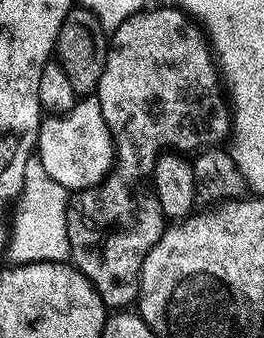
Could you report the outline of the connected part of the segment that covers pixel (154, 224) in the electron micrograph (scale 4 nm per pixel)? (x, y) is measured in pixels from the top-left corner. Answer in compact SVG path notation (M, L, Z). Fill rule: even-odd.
M119 137L117 141L117 164L112 168L111 172L108 173L106 181L102 185L96 185L90 189L80 189L70 198L67 207L67 234L69 235L69 247L71 248L70 260L73 262L76 269L80 269L81 272L85 274L86 277L91 280L93 287L101 295L103 304L107 306L108 310L119 311L127 305L136 300L137 297L137 282L139 280L139 273L143 269L143 264L145 263L145 255L149 255L149 251L155 246L161 239L163 230L165 228L165 216L163 214L162 208L159 206L158 199L155 197L155 191L153 188L149 187L148 182L145 180L139 181L143 176L145 178L149 173L149 157L139 150L139 145L131 137Z

